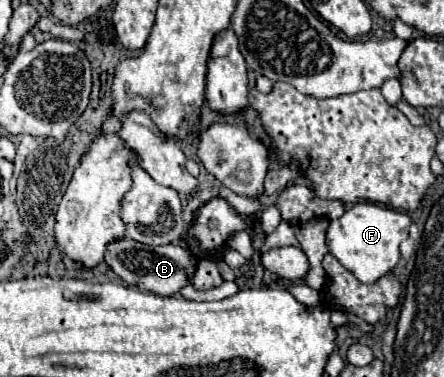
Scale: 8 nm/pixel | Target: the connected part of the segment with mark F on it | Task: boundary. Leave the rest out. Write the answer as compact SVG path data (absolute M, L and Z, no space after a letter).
M355 203L345 213L331 221L327 229L329 253L351 271L361 283L375 283L395 269L399 261L399 245L409 235L411 217L405 211L395 211L377 203Z

